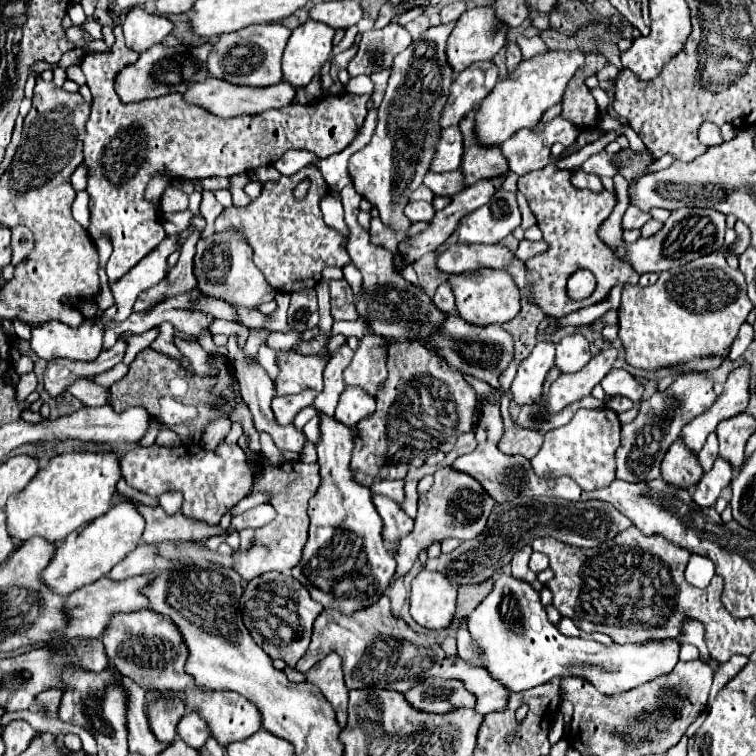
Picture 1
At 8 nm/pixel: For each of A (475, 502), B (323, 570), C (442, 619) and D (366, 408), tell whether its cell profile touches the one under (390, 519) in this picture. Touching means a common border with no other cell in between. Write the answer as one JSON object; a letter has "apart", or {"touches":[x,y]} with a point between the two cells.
{"A":{"touches":[408,534]},"B":{"touches":[381,520]},"C":"apart","D":"apart"}

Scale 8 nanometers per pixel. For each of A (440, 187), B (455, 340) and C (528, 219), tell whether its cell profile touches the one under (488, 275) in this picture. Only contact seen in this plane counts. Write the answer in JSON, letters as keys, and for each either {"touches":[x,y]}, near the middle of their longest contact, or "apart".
{"A":"apart","B":{"touches":[476,324]},"C":"apart"}

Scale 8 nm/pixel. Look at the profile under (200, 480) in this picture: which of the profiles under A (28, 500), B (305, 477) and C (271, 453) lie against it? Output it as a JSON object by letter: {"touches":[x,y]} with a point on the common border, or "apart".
{"A":{"touches":[120,466]},"B":{"touches":[250,473]},"C":"apart"}

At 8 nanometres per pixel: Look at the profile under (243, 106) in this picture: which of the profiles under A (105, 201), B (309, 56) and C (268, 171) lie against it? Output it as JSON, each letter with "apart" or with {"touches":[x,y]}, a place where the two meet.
{"A":{"touches":[232,116]},"B":{"touches":[290,83]},"C":"apart"}

